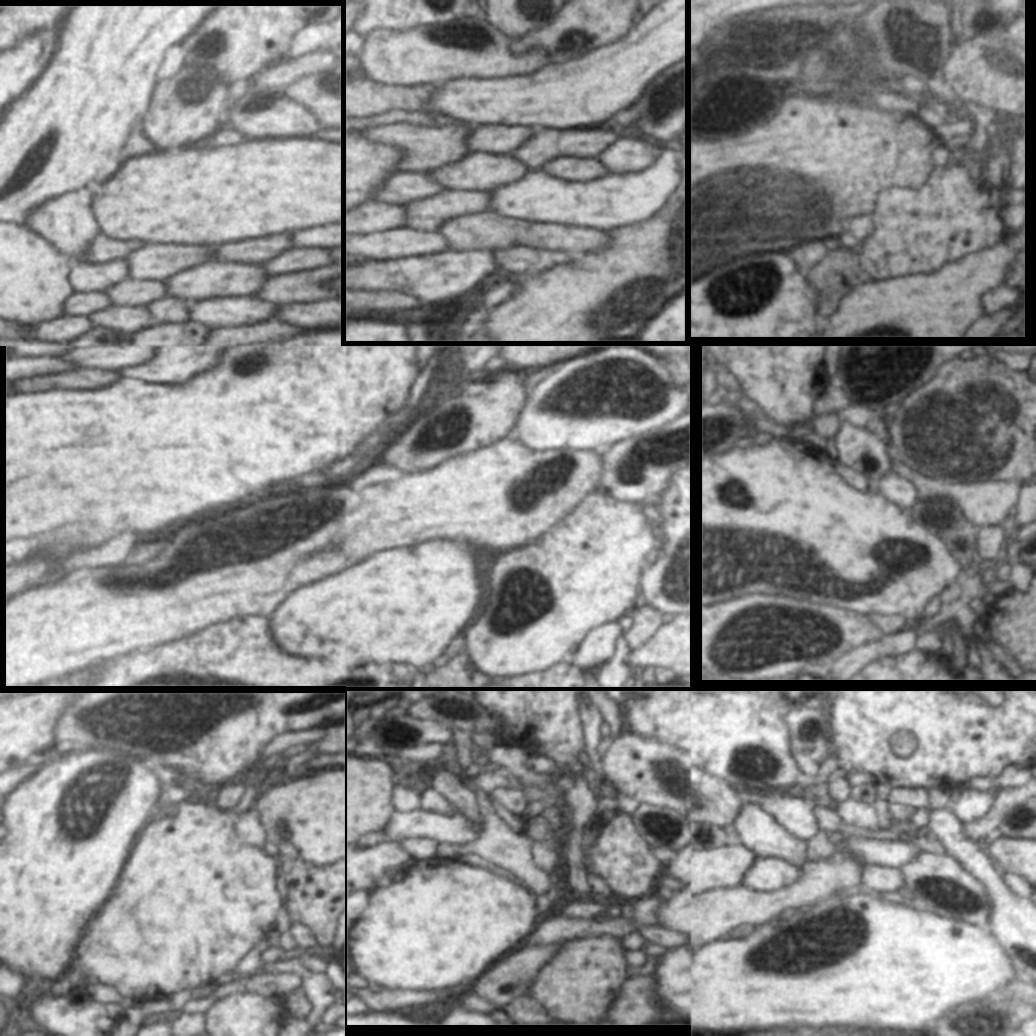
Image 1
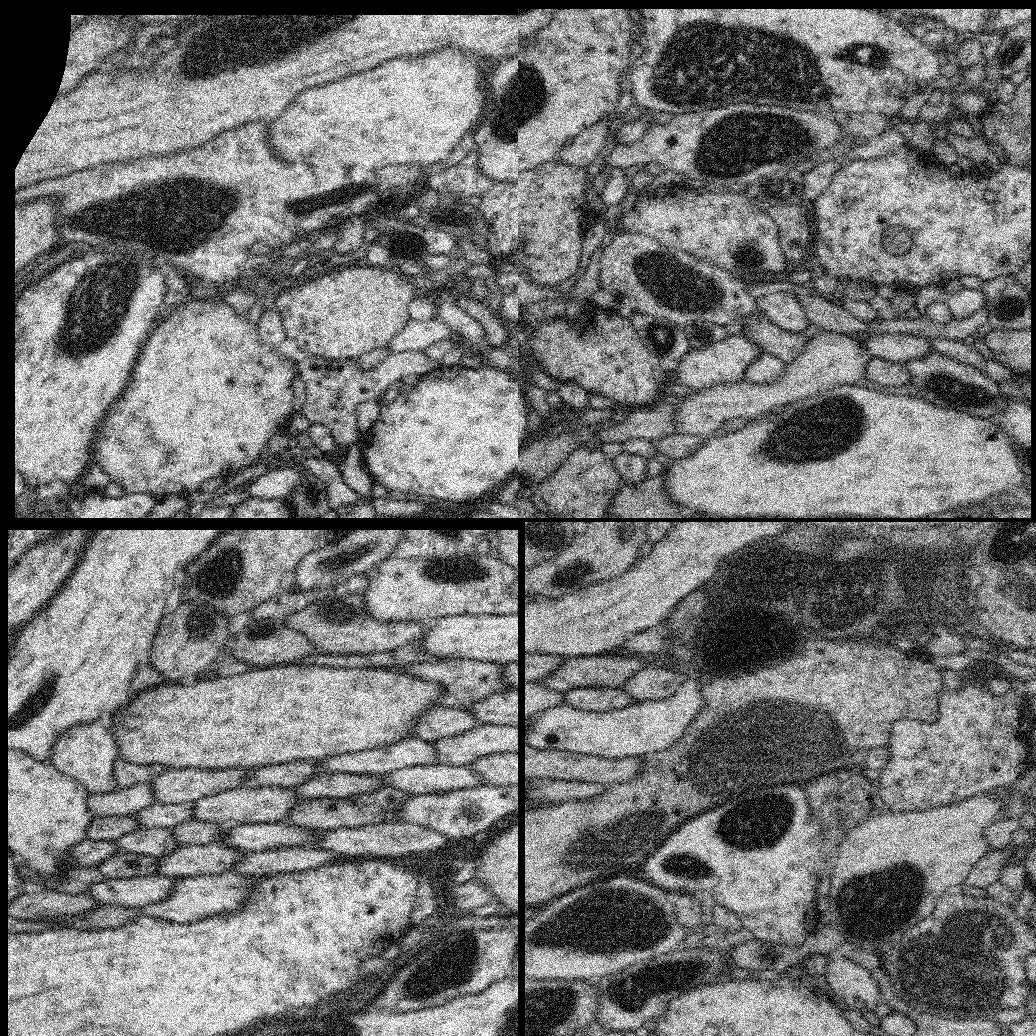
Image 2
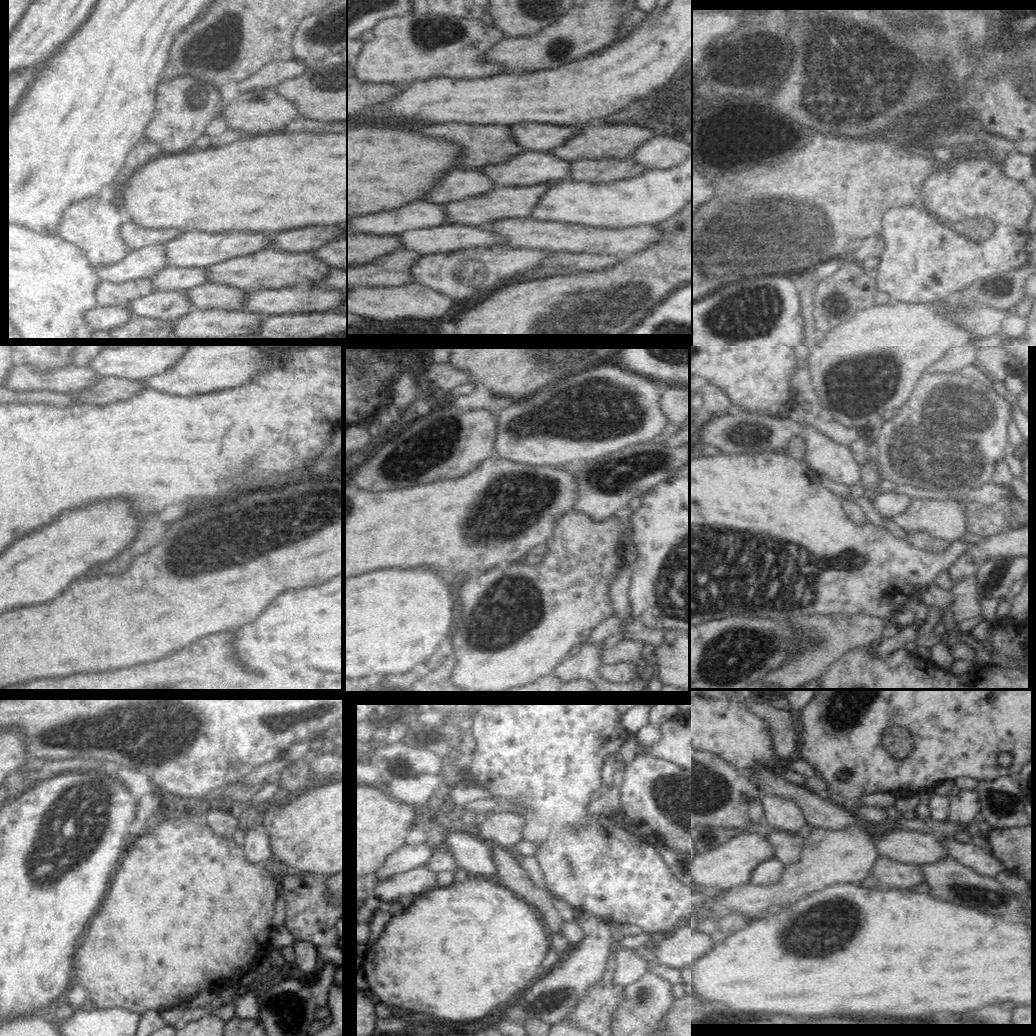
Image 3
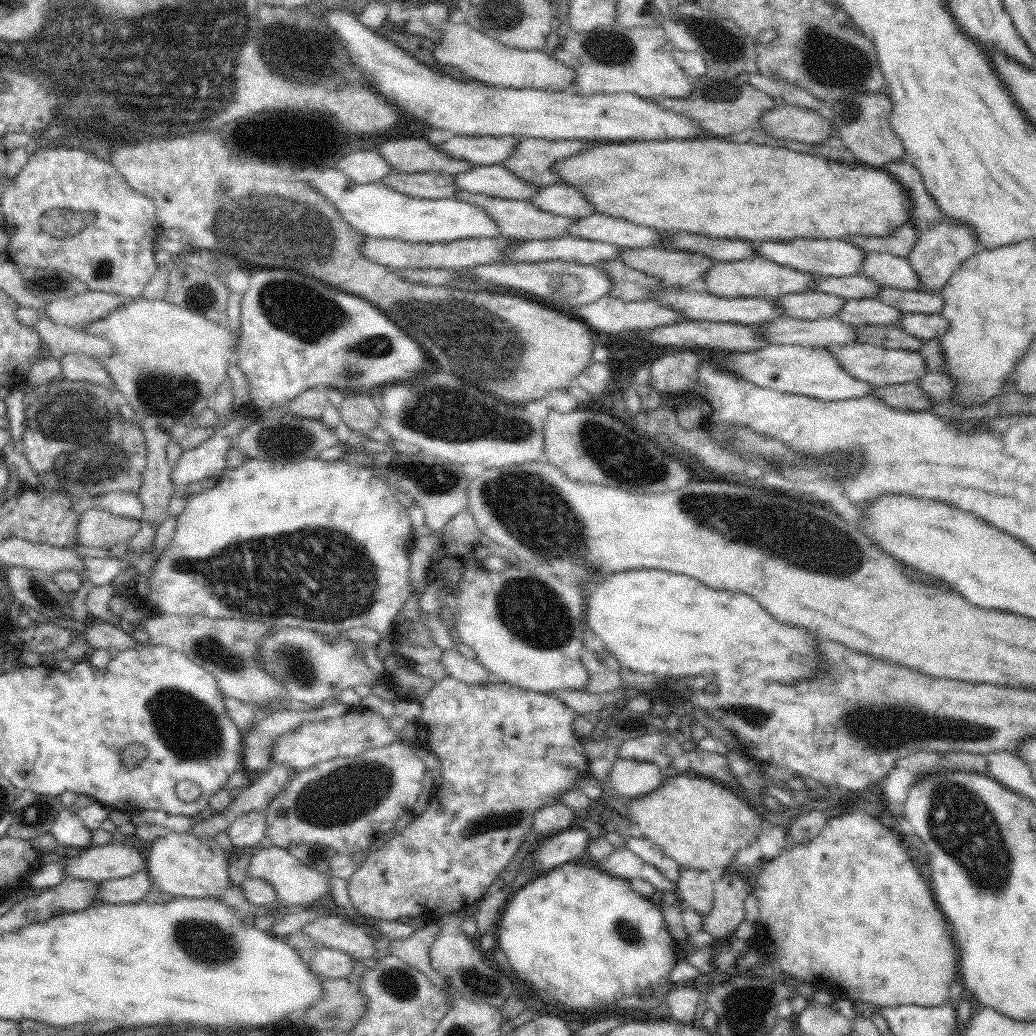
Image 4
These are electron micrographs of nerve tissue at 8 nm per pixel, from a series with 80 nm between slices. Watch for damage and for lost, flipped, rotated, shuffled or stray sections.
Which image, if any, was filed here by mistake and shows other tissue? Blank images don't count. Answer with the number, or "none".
none

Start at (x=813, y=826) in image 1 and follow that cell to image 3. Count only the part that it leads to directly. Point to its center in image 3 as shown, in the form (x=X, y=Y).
(x=781, y=813)

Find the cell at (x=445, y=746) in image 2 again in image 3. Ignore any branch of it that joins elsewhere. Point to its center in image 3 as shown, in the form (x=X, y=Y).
(x=506, y=202)

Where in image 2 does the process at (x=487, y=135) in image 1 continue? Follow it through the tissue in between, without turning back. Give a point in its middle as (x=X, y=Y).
(x=529, y=668)

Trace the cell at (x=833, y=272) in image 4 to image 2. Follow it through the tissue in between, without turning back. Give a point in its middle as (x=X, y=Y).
(x=185, y=784)

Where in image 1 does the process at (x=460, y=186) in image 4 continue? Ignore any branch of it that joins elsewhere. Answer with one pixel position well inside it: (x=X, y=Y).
(x=482, y=171)

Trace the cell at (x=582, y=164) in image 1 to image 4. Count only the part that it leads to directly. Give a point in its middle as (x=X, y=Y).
(x=439, y=186)

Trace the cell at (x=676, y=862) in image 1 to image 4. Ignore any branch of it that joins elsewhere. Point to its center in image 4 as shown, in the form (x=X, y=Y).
(x=293, y=883)

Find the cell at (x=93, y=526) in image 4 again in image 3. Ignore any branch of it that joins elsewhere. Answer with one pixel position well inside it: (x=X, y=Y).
(x=945, y=519)

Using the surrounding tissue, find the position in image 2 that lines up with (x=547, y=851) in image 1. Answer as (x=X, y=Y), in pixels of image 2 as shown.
(x=539, y=354)

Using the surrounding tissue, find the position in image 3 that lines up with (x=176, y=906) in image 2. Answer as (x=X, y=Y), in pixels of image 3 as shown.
(x=164, y=375)

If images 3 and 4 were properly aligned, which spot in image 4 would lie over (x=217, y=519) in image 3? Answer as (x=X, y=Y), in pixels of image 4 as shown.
(x=813, y=521)

